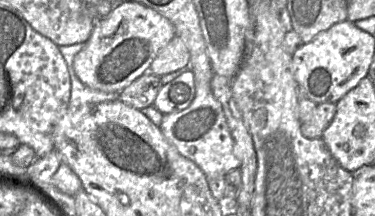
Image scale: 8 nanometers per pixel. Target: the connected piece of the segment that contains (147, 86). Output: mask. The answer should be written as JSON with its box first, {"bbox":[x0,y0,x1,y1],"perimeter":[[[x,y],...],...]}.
{"bbox":[119,71,162,110],"perimeter":[[[147,71],[120,92],[119,100],[141,110],[153,105],[162,86],[161,77]]]}

